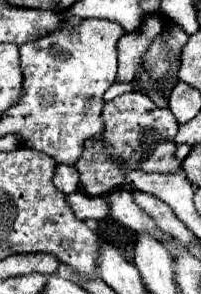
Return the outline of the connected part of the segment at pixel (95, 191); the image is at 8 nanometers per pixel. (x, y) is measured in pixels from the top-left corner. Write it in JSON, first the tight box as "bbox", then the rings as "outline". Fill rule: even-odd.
{"bbox":[77,91,181,195],"outline":[[[131,91],[105,103],[103,113],[105,135],[97,143],[87,143],[83,159],[79,159],[77,171],[81,175],[83,189],[89,195],[105,195],[113,187],[125,183],[125,169],[141,169],[147,173],[177,173],[181,159],[175,157],[175,133],[177,119],[169,109],[159,109],[145,93]],[[113,159],[127,161],[127,167],[113,167]]]}

